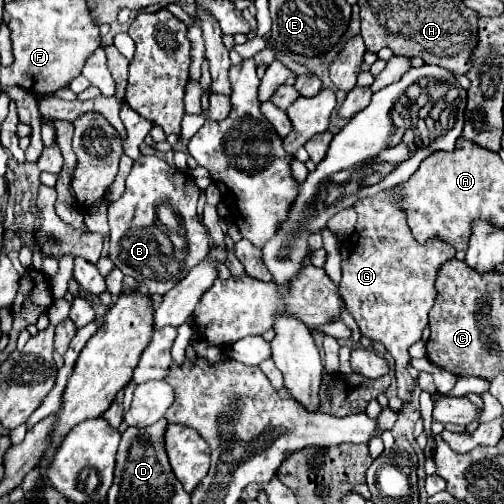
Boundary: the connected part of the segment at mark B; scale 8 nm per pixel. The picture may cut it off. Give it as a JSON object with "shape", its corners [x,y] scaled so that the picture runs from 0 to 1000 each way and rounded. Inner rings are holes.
{"shape":[[[276,310],[256,341],[248,385],[216,405],[216,512],[244,544],[264,548],[280,567],[288,563],[300,583],[335,579],[415,496],[411,452],[391,429],[399,377],[387,369],[387,385],[379,385],[371,377],[379,365],[375,349],[339,333],[323,313]],[[319,401],[339,405],[351,429],[351,456],[331,452],[315,437],[312,409]]]}

